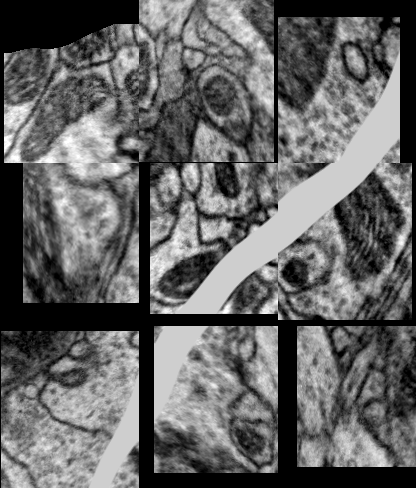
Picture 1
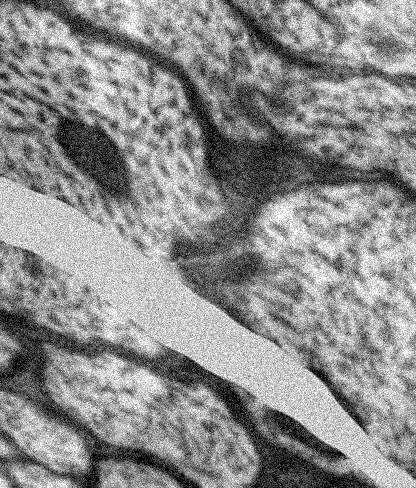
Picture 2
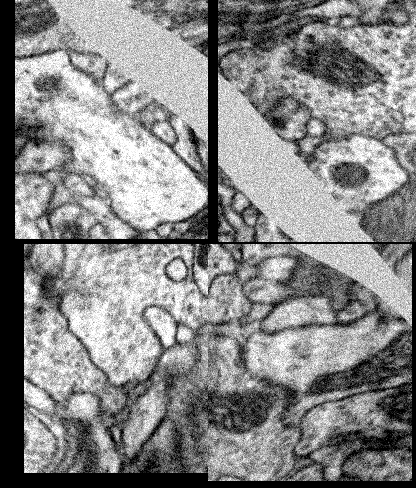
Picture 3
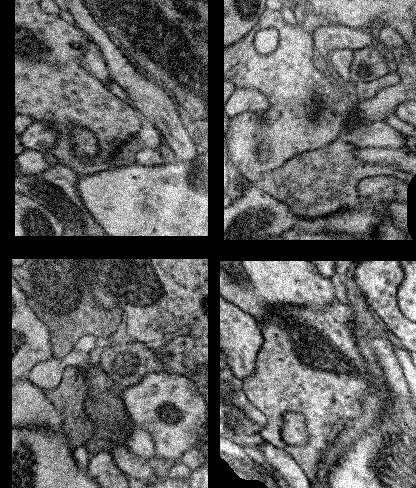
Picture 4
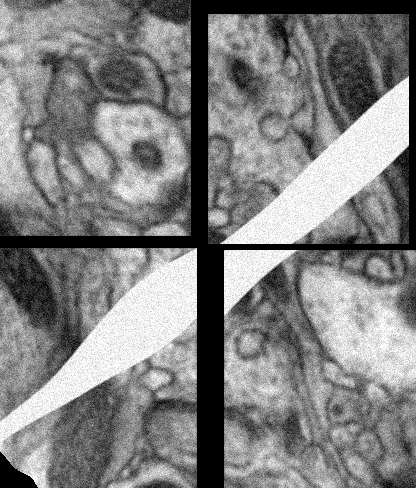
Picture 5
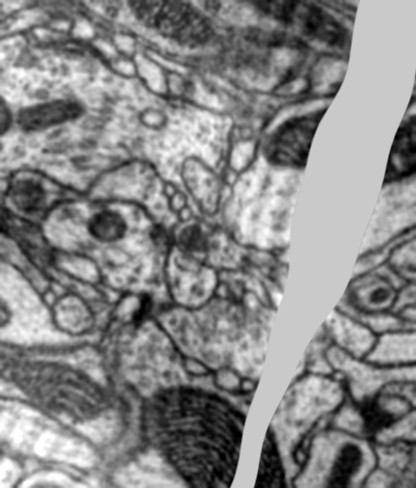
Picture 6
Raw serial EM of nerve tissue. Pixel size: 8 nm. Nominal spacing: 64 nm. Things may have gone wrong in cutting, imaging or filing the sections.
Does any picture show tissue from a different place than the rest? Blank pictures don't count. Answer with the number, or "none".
2

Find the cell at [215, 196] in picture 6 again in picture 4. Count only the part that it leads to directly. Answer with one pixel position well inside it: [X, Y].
[88, 146]

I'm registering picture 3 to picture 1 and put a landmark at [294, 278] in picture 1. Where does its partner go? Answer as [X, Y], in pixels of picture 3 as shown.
[273, 118]

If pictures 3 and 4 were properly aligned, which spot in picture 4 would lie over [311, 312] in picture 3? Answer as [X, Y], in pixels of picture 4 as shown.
[104, 471]

